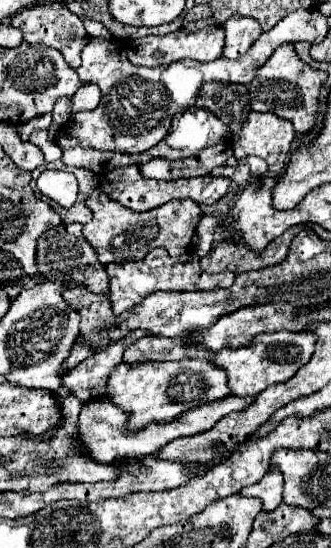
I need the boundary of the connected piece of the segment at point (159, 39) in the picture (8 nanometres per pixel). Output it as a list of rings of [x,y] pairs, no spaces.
[[[204,27],[200,31],[174,31],[170,35],[148,35],[142,39],[136,39],[128,47],[128,59],[134,65],[142,67],[158,67],[158,65],[168,65],[172,61],[180,59],[196,59],[196,61],[214,61],[222,57],[222,45],[224,45],[224,33],[222,27]]]

